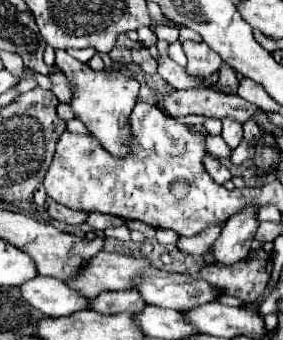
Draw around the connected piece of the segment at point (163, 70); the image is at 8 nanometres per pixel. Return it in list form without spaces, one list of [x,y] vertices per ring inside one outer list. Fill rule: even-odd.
[[[156,42],[158,52],[160,52],[160,60],[158,60],[158,74],[176,90],[180,88],[200,88],[200,80],[202,78],[190,78],[186,76],[184,68],[178,66],[172,58],[168,58],[168,42]]]

